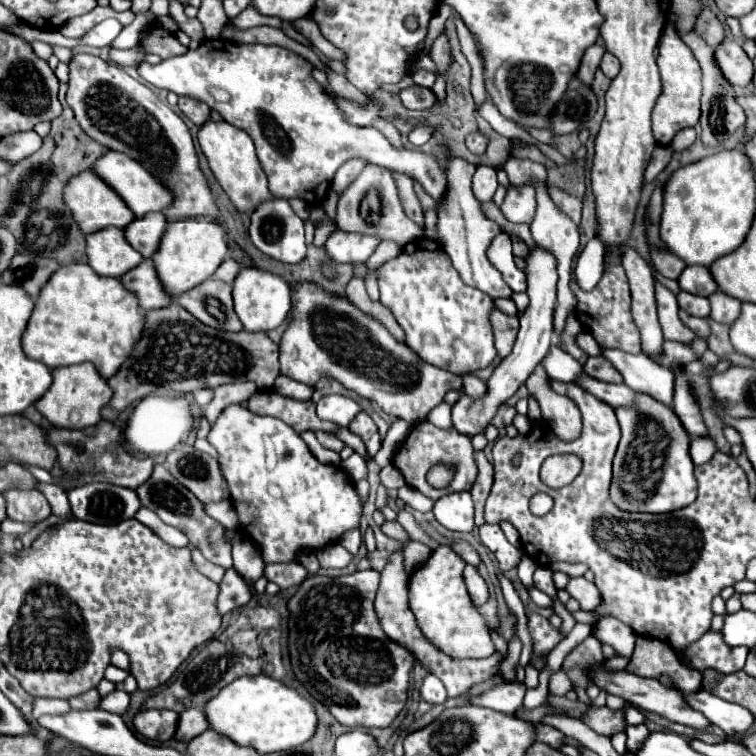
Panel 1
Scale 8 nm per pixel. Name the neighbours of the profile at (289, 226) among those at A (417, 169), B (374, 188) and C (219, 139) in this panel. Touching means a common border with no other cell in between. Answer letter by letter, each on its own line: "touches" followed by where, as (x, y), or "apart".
A: touches (281, 197)
B: apart
C: touches (261, 204)

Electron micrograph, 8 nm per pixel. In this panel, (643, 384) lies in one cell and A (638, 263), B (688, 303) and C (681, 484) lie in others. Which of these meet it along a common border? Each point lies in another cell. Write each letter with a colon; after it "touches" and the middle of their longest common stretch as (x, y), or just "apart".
A: touches (645, 355)
B: apart
C: touches (655, 399)

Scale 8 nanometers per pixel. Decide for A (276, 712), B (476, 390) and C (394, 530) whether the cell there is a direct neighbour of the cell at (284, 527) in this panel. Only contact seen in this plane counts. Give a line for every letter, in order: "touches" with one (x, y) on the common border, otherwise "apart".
A: apart
B: apart
C: apart

